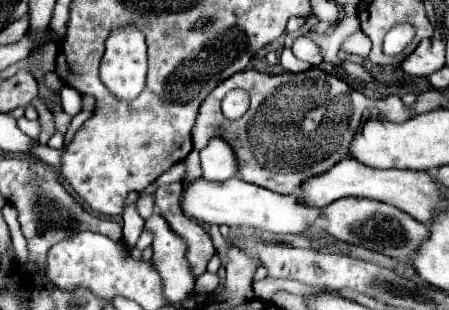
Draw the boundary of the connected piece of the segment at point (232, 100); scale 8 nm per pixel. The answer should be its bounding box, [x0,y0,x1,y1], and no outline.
[222,89,248,121]

